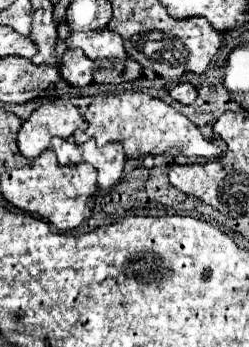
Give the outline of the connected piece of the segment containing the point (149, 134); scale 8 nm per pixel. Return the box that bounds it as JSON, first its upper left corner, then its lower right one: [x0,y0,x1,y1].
[74,92,224,160]

